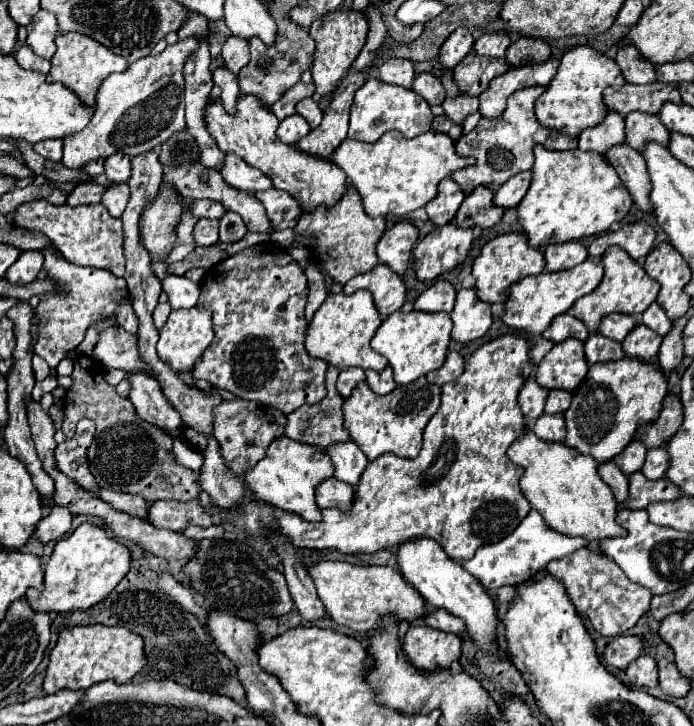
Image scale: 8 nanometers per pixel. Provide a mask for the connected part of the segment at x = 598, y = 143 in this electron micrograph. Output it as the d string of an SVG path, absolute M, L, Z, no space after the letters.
M612 109L606 113L602 123L584 129L578 135L578 149L596 151L600 155L604 155L608 147L618 143L624 143L624 117Z

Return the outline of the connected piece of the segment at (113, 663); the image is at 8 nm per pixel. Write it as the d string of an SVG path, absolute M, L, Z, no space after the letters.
M68 627L60 633L56 647L50 653L50 665L44 677L44 691L54 693L58 689L88 689L100 681L114 679L116 683L130 681L146 665L142 637L134 635L126 627Z

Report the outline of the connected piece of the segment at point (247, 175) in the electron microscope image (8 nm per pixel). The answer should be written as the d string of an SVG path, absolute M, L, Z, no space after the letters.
M234 153L224 155L224 161L220 165L220 175L224 177L226 183L230 183L232 187L238 187L242 191L262 191L262 189L272 187L270 179L266 175L262 175L262 171L248 167Z

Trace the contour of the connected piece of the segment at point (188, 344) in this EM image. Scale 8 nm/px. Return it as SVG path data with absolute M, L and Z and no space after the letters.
M192 307L190 311L172 311L166 325L160 329L158 341L158 357L174 371L174 373L190 373L202 353L210 347L214 339L212 331L212 315L210 311L200 311Z

